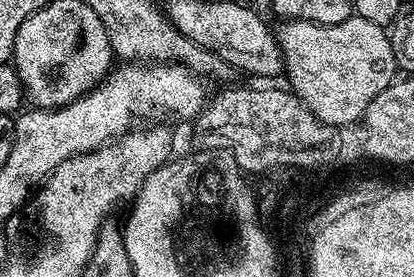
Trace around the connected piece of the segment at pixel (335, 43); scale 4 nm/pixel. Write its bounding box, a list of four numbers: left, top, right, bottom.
[277,16,396,128]

